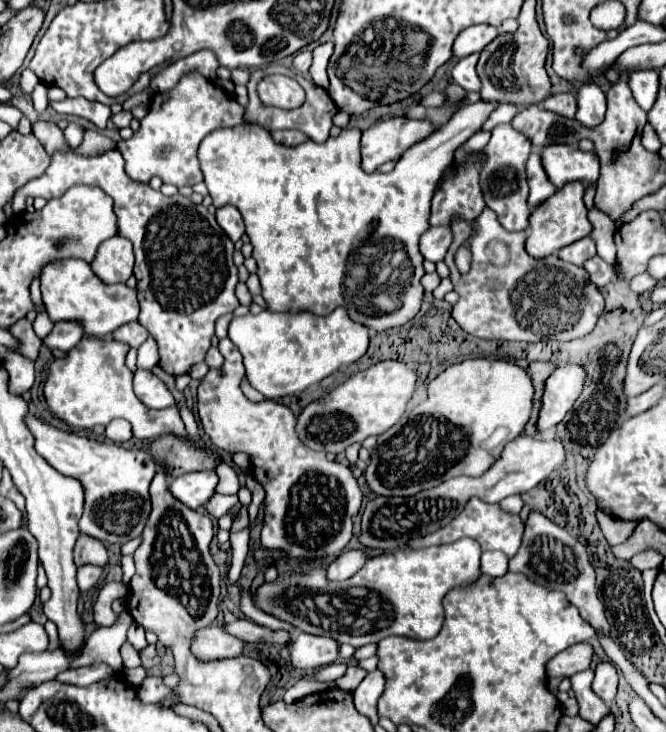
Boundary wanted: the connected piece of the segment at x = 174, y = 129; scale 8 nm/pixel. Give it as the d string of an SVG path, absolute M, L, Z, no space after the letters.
M188 72L168 92L156 94L156 102L150 104L148 114L142 118L142 128L134 132L130 140L118 142L118 150L126 160L126 172L138 182L148 182L152 176L160 176L174 186L194 186L202 182L200 164L196 158L198 144L206 134L218 128L230 128L244 122L244 108L232 102L222 90L218 90L200 72Z

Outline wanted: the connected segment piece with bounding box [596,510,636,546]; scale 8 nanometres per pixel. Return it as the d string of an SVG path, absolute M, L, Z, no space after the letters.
M600 510L596 512L596 518L598 518L600 530L602 530L602 534L604 534L604 538L608 540L608 544L610 544L610 546L616 546L616 544L626 542L626 540L628 540L628 536L632 534L632 530L636 528L636 524L614 520L612 516L606 516L606 514L602 514Z

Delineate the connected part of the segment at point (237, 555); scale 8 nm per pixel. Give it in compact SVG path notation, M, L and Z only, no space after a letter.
M240 530L236 534L230 534L230 544L232 544L232 560L230 560L230 570L226 574L228 584L236 584L240 578L240 570L244 566L244 560L248 556L248 542L250 542L250 530Z

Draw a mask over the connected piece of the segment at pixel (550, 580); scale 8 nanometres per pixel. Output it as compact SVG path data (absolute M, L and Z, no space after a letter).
M530 512L526 520L526 528L522 534L522 544L514 558L510 558L510 572L524 574L530 582L544 586L548 590L560 590L568 596L568 600L580 610L580 616L596 630L596 634L610 636L610 624L604 616L604 604L598 598L594 568L590 564L586 548L572 538L564 528L550 522L540 512Z

